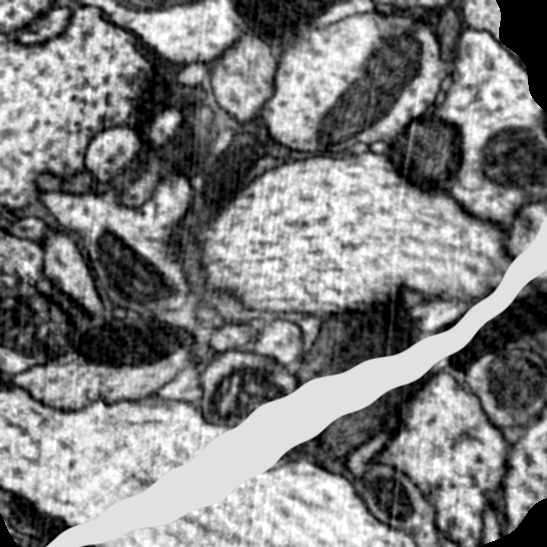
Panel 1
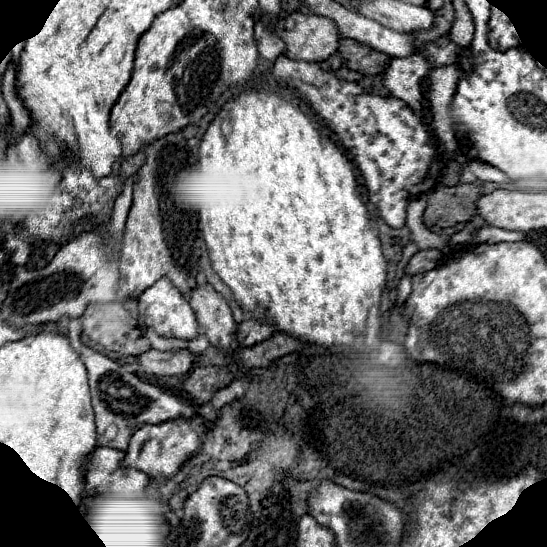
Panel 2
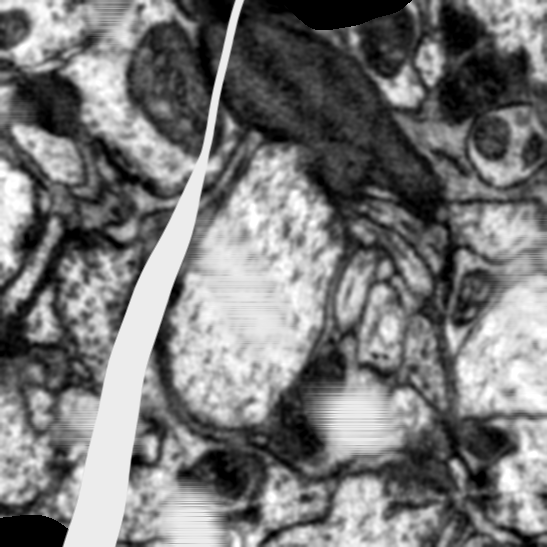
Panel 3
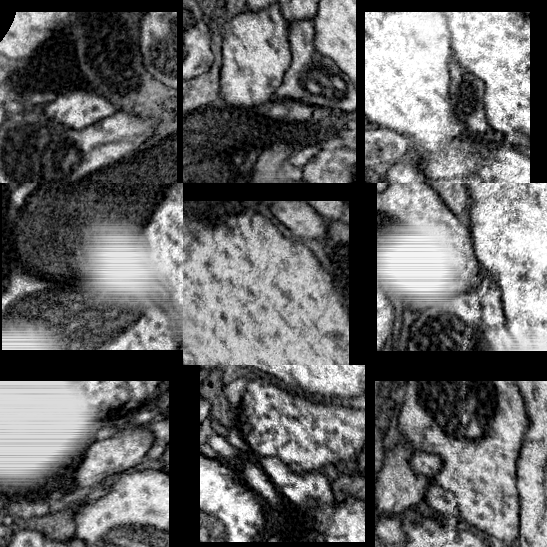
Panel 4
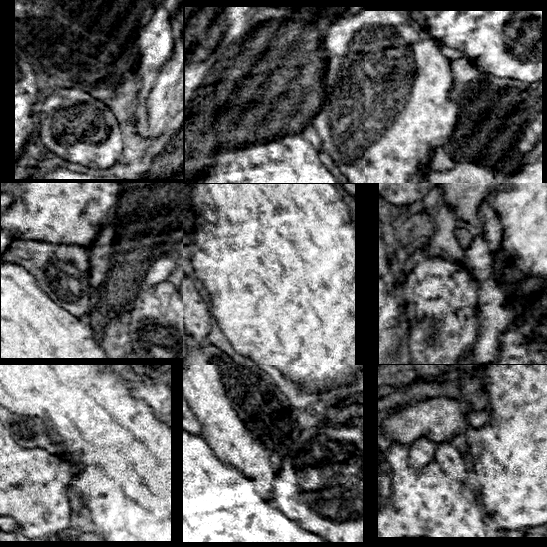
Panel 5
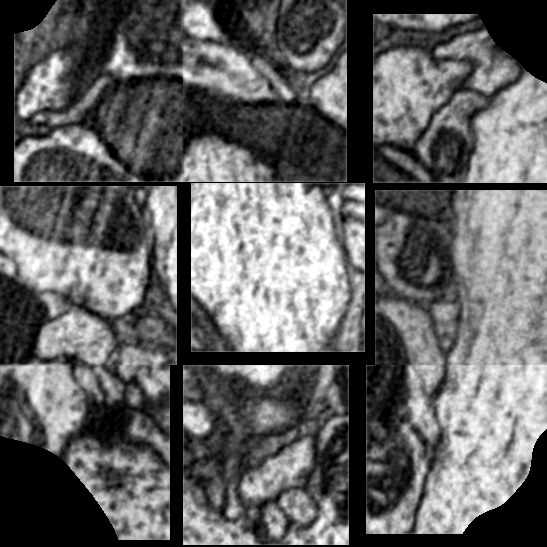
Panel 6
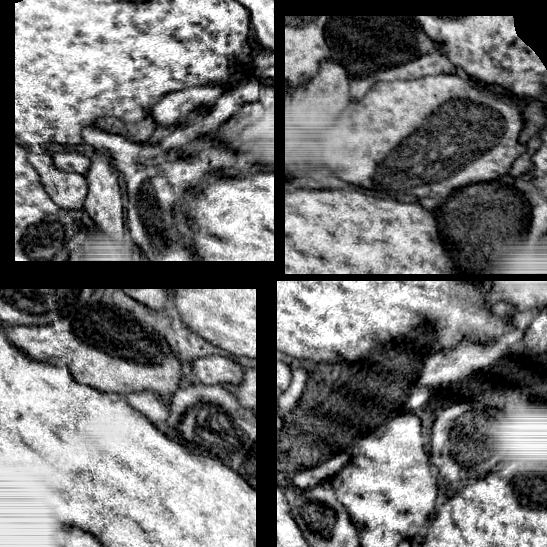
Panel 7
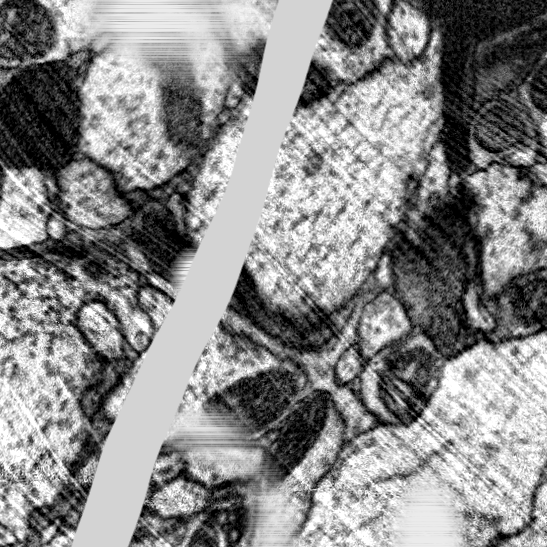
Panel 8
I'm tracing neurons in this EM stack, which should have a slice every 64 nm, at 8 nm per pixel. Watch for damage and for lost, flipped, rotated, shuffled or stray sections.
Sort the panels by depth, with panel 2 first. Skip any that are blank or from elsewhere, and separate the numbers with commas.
2, 3, 4, 5, 6, 7, 1, 8

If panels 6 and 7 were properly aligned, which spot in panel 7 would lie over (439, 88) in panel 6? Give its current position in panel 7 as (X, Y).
(376, 528)

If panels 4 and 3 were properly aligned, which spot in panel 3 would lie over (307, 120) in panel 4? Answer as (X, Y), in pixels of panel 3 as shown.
(435, 285)

